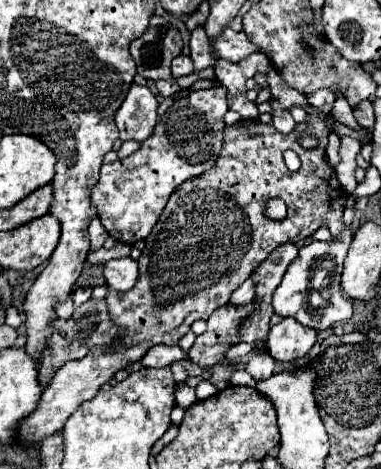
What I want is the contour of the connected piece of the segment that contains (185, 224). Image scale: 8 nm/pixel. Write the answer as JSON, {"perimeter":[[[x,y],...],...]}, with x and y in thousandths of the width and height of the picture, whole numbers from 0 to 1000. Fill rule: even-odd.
{"perimeter":[[[811,245],[806,262],[774,267],[774,279],[759,288],[738,288],[717,267],[690,267],[685,258],[627,258],[617,267],[591,271],[591,296],[580,330],[559,360],[517,373],[512,382],[486,386],[444,416],[438,441],[428,458],[417,458],[396,501],[381,510],[381,531],[365,548],[365,595],[344,620],[286,620],[276,633],[291,684],[307,693],[318,723],[286,740],[234,748],[218,765],[197,765],[165,778],[134,817],[118,825],[97,872],[66,889],[50,906],[50,936],[60,949],[108,940],[144,919],[155,919],[171,898],[192,885],[192,876],[244,851],[265,821],[276,821],[312,787],[328,787],[339,774],[365,770],[402,736],[465,736],[465,727],[496,706],[501,689],[517,680],[549,680],[549,672],[601,642],[601,629],[680,569],[680,561],[732,522],[780,518],[801,505],[822,501],[827,488],[858,480],[869,501],[900,493],[900,437],[911,412],[900,412],[874,360],[864,360],[853,339],[864,275],[848,254],[832,245]],[[790,288],[827,288],[832,313],[801,318],[790,309]],[[769,318],[790,339],[785,365],[759,365],[743,343],[743,322]],[[711,424],[743,424],[753,437],[753,463],[738,471],[706,467],[696,458],[696,437]]]}

